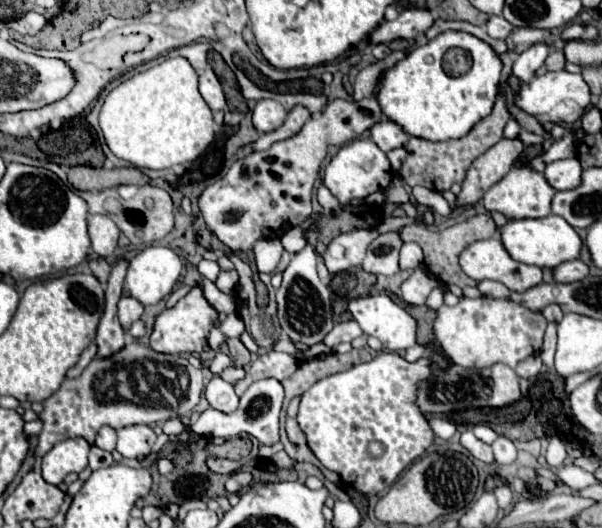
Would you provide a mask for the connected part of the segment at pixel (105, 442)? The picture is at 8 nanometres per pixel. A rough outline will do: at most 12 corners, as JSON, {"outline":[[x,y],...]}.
{"outline":[[103,426],[97,434],[95,444],[99,448],[113,452],[115,430]]}

